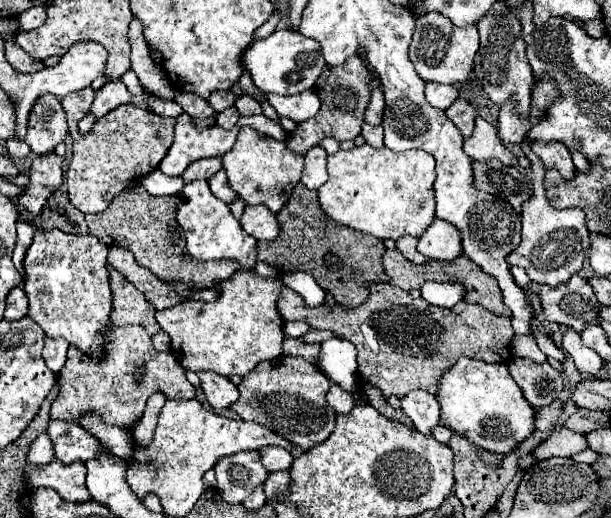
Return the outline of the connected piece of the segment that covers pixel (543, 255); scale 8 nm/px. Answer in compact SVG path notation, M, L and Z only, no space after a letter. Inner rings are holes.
M525 136L521 142L523 154L531 162L531 198L523 204L521 218L523 218L523 230L521 230L521 244L517 250L513 250L507 256L507 262L511 266L521 266L529 274L531 282L537 284L547 284L555 288L557 284L563 284L573 276L585 260L585 254L589 250L591 238L585 226L585 212L581 208L567 208L567 210L557 210L549 204L543 188L543 176L545 176L545 166L541 164L539 156L531 150L531 140Z

